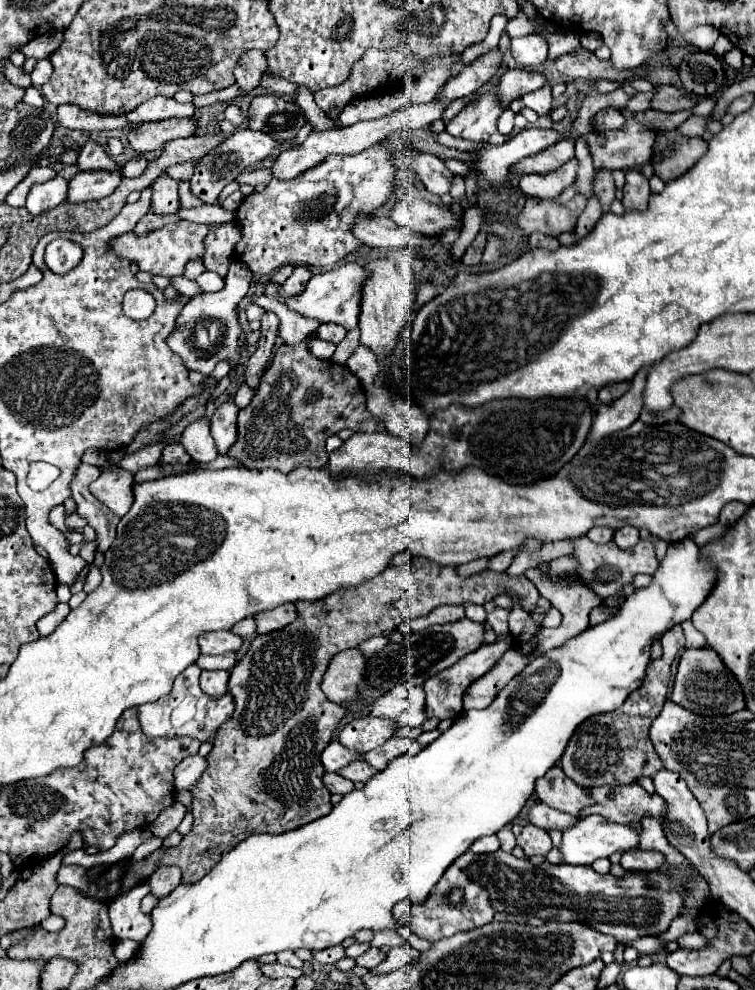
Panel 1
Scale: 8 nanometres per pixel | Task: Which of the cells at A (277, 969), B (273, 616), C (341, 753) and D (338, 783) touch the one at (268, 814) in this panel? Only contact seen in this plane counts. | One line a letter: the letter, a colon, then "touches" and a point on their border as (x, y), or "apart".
A: apart
B: touches (285, 625)
C: touches (320, 754)
D: touches (324, 784)

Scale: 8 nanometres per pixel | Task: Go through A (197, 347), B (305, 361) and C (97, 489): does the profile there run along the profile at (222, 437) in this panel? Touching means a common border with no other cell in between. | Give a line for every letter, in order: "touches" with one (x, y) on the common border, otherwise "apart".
A: apart
B: touches (236, 432)
C: apart

